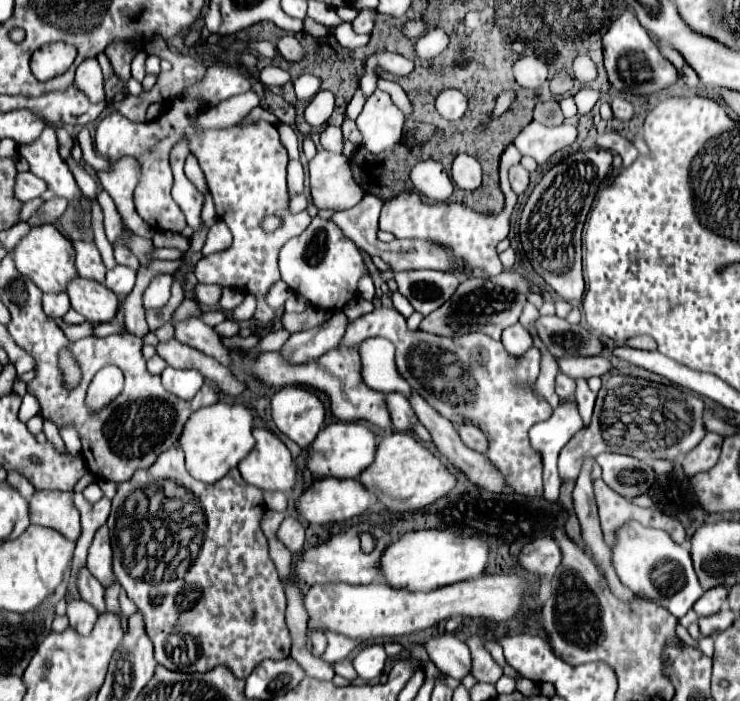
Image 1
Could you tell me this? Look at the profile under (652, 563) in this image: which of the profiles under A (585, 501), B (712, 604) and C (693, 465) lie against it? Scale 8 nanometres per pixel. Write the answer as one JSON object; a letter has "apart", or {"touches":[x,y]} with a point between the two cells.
{"A":{"touches":[619,577]},"B":{"touches":[697,599]},"C":"apart"}

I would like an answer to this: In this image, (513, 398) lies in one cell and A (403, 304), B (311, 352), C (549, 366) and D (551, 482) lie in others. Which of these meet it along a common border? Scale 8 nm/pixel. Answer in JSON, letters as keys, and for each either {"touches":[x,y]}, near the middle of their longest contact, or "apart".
{"A":{"touches":[399,312]},"B":{"touches":[343,333]},"C":{"touches":[540,363]},"D":{"touches":[537,451]}}

